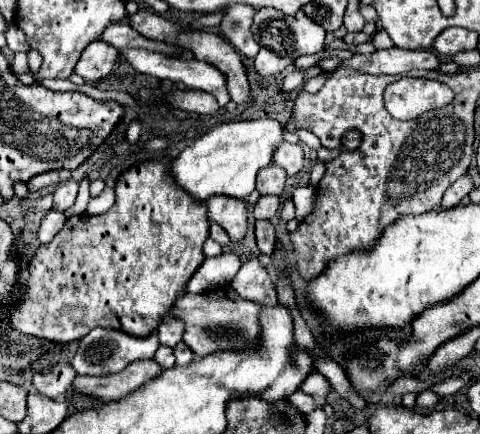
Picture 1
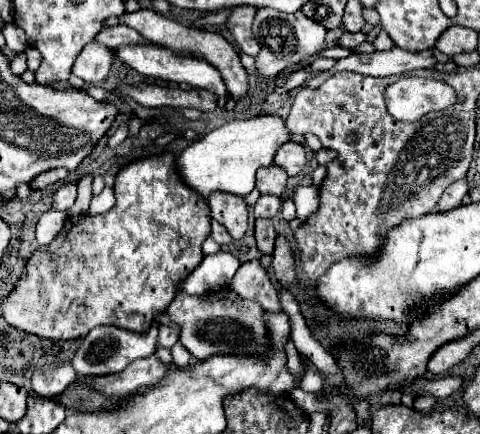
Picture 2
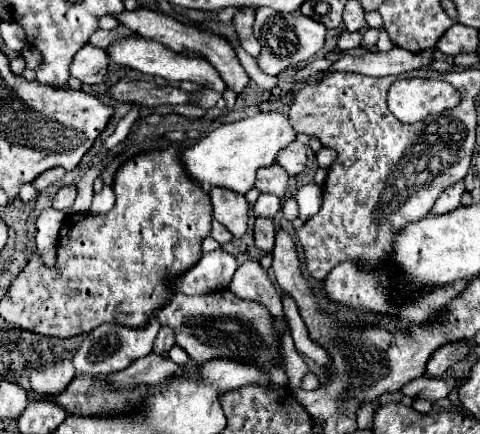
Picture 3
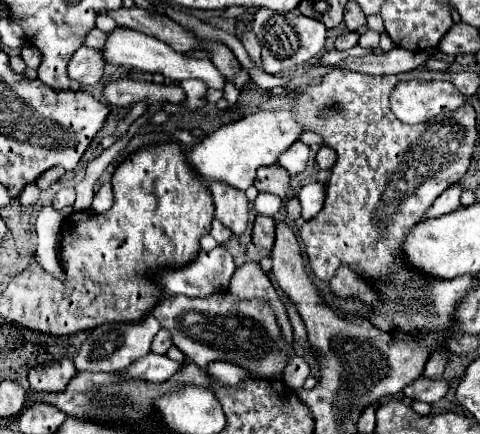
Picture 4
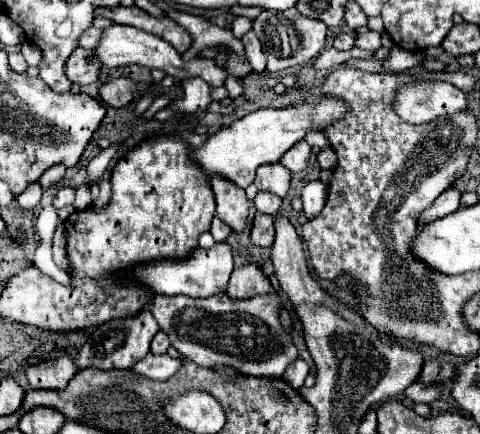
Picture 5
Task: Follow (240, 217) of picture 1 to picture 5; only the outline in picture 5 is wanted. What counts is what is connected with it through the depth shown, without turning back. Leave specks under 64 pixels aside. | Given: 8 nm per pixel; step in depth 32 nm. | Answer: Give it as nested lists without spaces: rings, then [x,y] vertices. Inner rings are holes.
[[[212,176],[210,184],[216,194],[216,216],[234,232],[242,232],[248,218],[248,198],[244,190],[236,188],[230,180],[220,180],[220,176]]]

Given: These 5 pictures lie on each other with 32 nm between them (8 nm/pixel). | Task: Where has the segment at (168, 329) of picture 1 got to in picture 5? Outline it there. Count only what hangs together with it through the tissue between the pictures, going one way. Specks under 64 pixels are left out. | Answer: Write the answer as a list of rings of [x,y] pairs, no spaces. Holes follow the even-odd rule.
[[[158,332],[158,334],[154,336],[152,344],[150,344],[150,352],[152,352],[152,354],[164,354],[164,352],[168,350],[168,346],[170,346],[168,336],[164,336],[164,332]]]

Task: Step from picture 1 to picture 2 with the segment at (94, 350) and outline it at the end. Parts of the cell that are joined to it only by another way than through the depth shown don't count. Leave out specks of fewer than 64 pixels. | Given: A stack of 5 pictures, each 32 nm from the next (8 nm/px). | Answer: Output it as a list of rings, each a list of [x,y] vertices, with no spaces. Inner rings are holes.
[[[158,322],[152,324],[154,328],[150,332],[128,332],[124,328],[116,326],[98,326],[92,332],[88,332],[78,348],[78,352],[72,358],[72,366],[78,372],[78,376],[106,376],[120,372],[130,362],[138,358],[146,358],[156,352],[156,338],[158,338]]]

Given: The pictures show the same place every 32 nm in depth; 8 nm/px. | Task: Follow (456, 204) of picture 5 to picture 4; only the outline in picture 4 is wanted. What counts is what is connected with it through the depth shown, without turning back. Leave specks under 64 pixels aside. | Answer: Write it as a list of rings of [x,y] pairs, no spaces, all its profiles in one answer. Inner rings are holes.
[[[458,184],[444,190],[438,196],[438,200],[432,204],[432,208],[428,208],[424,218],[438,218],[438,216],[444,216],[444,214],[450,214],[450,212],[458,210],[460,208],[460,194],[462,194],[462,190],[460,190]]]

